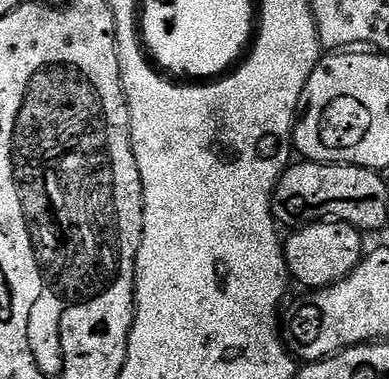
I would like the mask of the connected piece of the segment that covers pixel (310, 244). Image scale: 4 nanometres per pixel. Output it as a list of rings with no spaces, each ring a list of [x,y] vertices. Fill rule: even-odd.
[[[312,222],[310,226],[303,226],[292,231],[290,238],[284,239],[285,259],[289,269],[289,277],[294,283],[301,286],[309,286],[310,291],[324,290],[327,286],[333,286],[349,277],[357,265],[361,263],[363,255],[366,253],[367,245],[361,237],[362,231],[356,226],[346,222]]]

